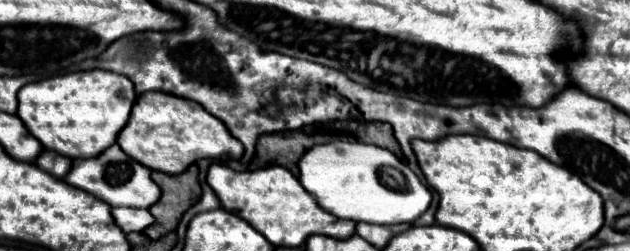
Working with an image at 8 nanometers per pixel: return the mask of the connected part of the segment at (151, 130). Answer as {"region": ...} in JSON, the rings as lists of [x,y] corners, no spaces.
{"region":[[[146,92],[138,96],[128,124],[118,134],[118,144],[130,158],[142,162],[142,166],[172,176],[182,174],[190,164],[202,158],[232,156],[240,160],[244,154],[244,146],[230,136],[224,122],[206,112],[198,102],[164,92]]]}

